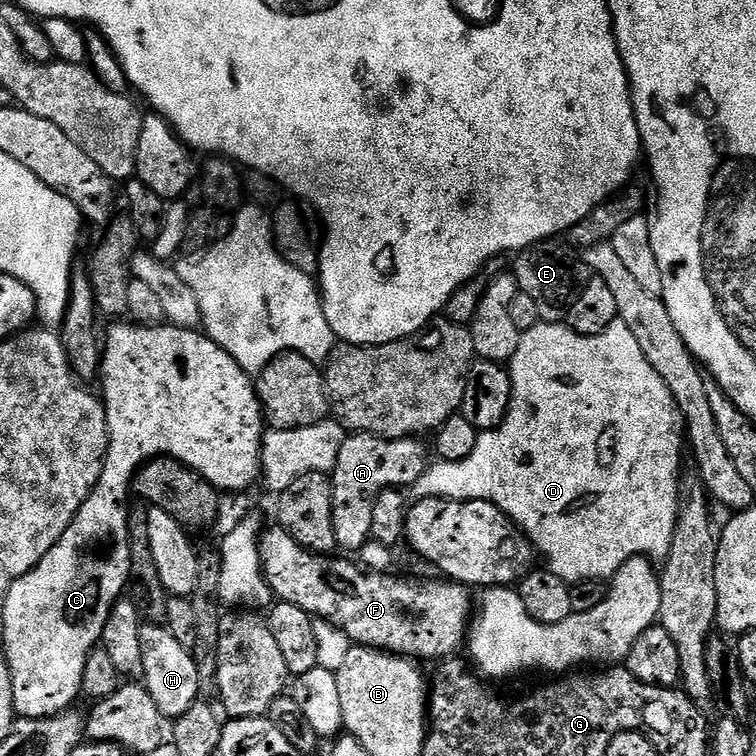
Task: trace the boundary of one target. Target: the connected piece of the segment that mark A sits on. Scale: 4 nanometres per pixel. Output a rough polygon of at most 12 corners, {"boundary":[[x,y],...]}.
{"boundary":[[345,435],[332,468],[337,549],[372,539],[374,502],[428,468],[425,441]]}

